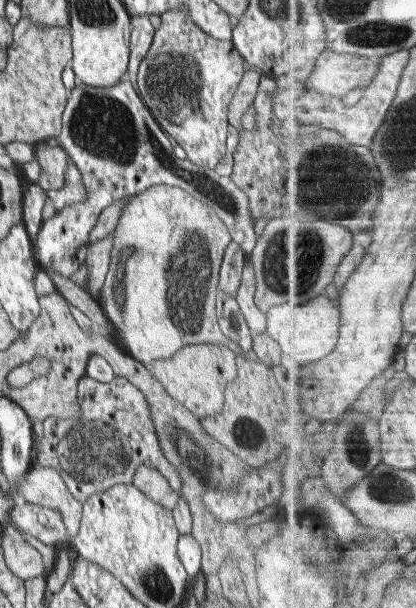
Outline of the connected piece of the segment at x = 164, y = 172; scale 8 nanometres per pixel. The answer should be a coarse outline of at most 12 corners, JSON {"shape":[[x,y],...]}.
{"shape":[[126,74],[70,90],[56,139],[86,198],[42,223],[40,268],[69,280],[115,200],[155,184],[255,248],[247,193],[175,157]]}

